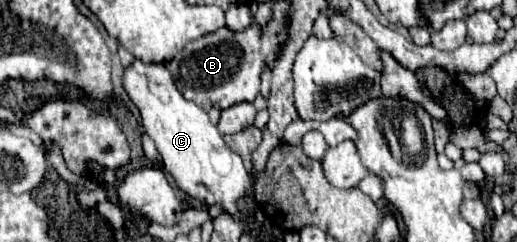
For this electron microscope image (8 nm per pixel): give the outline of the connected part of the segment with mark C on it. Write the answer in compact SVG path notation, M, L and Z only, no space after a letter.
M136 59L124 69L122 83L132 103L140 109L144 131L156 141L164 169L172 173L176 185L190 197L196 197L208 205L220 203L226 213L234 215L238 197L242 197L252 183L250 173L244 169L242 159L226 147L208 113L194 101L184 99L170 71L162 63L144 65Z

